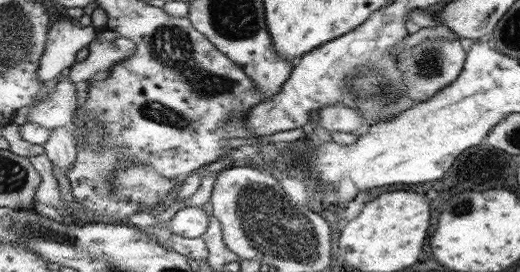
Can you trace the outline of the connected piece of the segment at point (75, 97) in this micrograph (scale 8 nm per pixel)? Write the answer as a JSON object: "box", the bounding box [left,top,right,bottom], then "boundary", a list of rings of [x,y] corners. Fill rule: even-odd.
{"box":[28,80,79,130],"boundary":[[[72,80],[58,83],[54,93],[29,111],[28,121],[51,130],[72,127],[79,109],[79,93],[79,84]]]}

